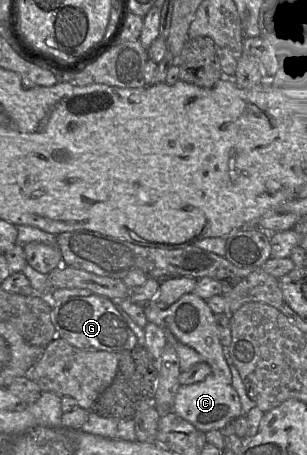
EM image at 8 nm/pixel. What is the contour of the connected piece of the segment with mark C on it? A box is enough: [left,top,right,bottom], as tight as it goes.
[173,374,243,433]

